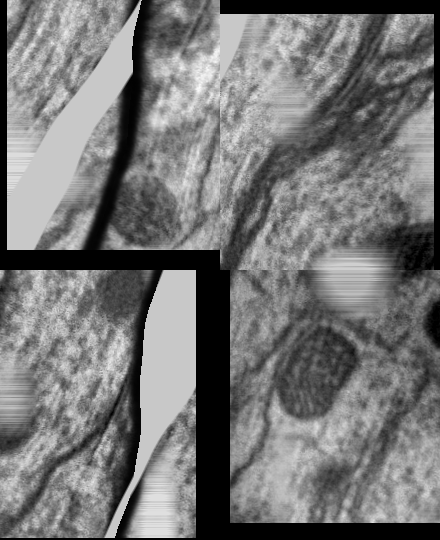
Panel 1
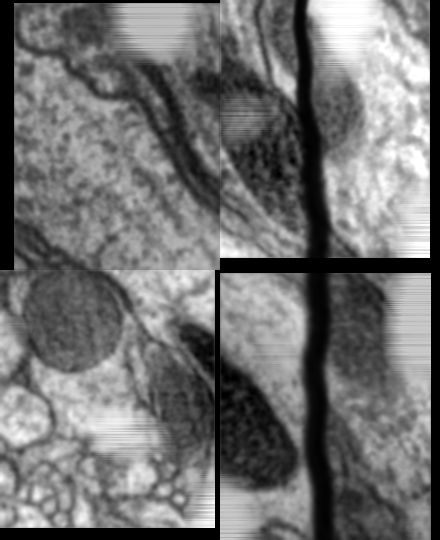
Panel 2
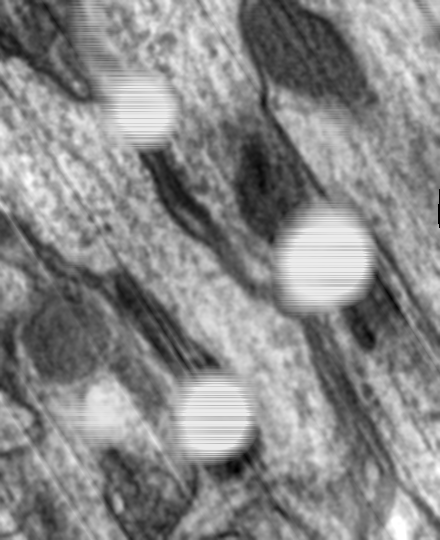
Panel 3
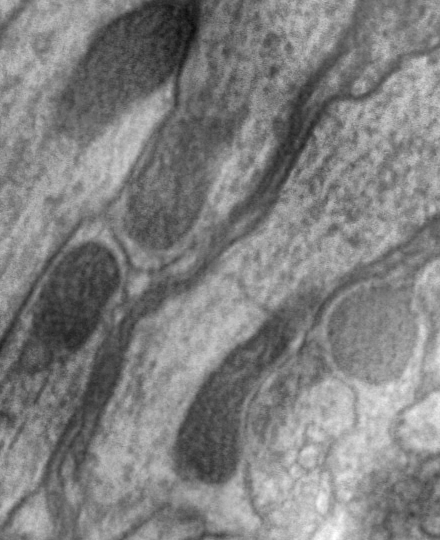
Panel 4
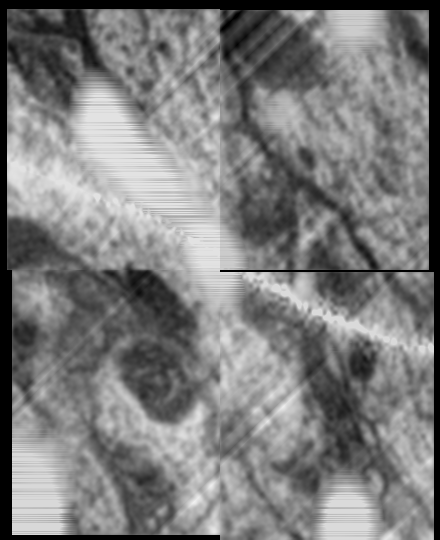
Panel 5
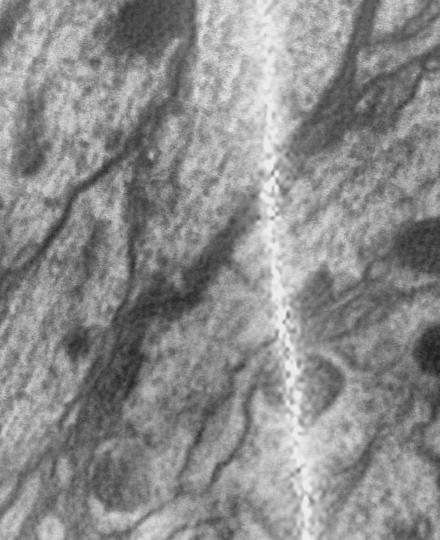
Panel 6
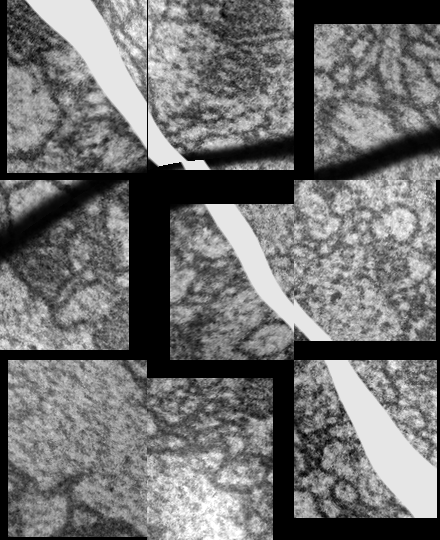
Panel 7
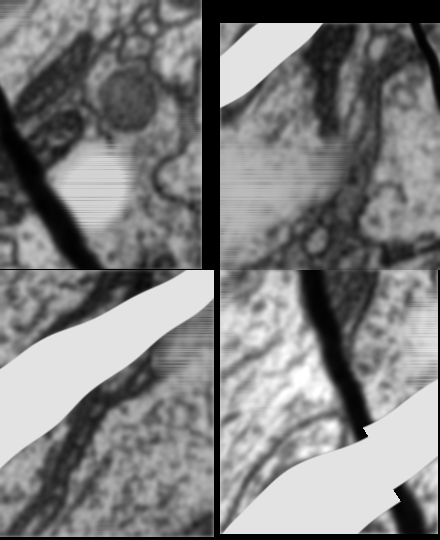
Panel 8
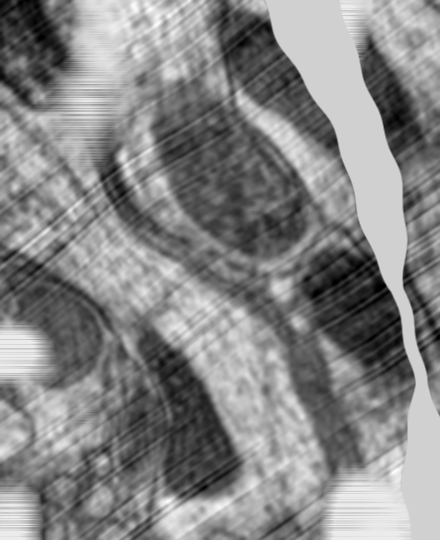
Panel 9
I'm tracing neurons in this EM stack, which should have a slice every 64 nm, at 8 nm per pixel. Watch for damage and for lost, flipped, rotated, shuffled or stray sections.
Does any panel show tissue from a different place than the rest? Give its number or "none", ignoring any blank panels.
7

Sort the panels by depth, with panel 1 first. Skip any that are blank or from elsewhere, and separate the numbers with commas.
1, 6, 5, 8, 3, 4, 9, 2

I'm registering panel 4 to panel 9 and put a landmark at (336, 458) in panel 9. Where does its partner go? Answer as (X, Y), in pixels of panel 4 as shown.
(76, 450)

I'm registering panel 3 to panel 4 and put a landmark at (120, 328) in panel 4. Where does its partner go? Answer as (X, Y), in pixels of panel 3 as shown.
(319, 328)

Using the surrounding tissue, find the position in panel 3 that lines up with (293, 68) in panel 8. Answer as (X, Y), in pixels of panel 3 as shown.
(398, 309)

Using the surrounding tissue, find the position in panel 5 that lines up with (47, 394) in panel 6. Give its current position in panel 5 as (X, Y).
(392, 412)

